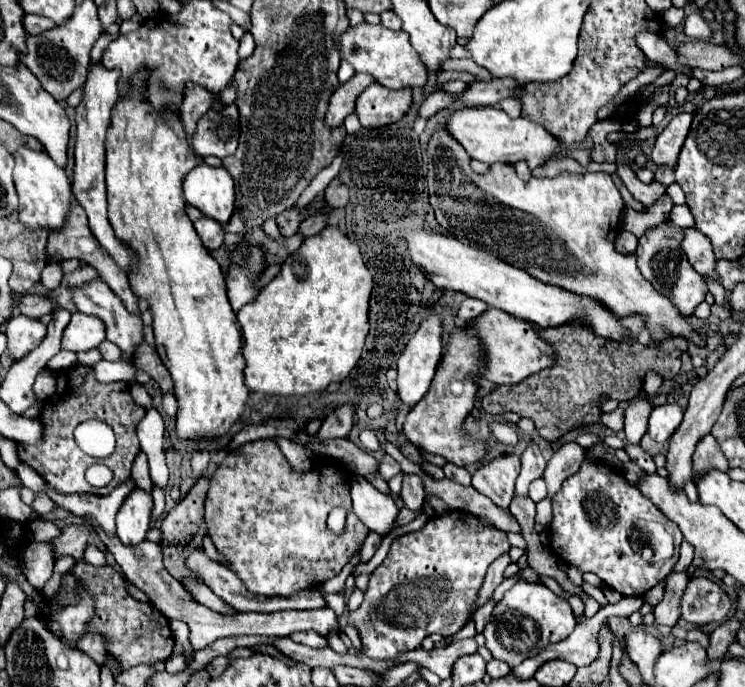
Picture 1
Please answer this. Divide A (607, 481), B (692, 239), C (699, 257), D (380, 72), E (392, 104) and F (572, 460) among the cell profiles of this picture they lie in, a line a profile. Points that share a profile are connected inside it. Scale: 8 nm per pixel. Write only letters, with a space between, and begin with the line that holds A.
A
B C
D
E
F

